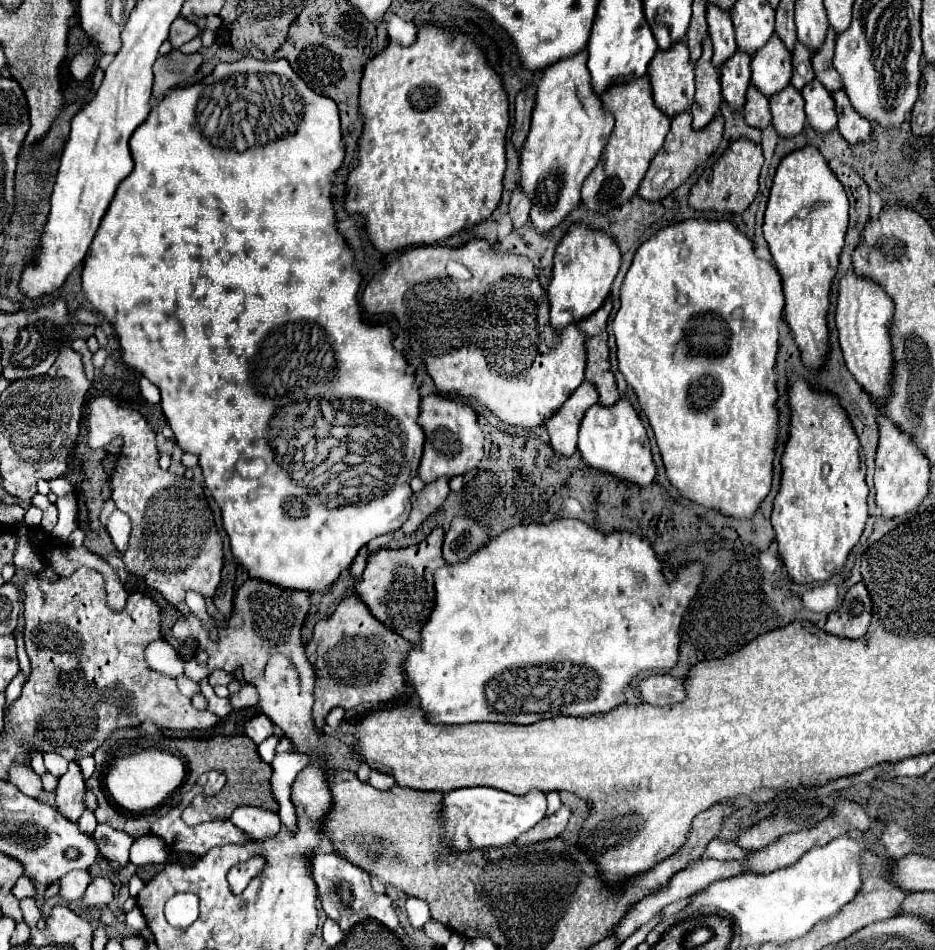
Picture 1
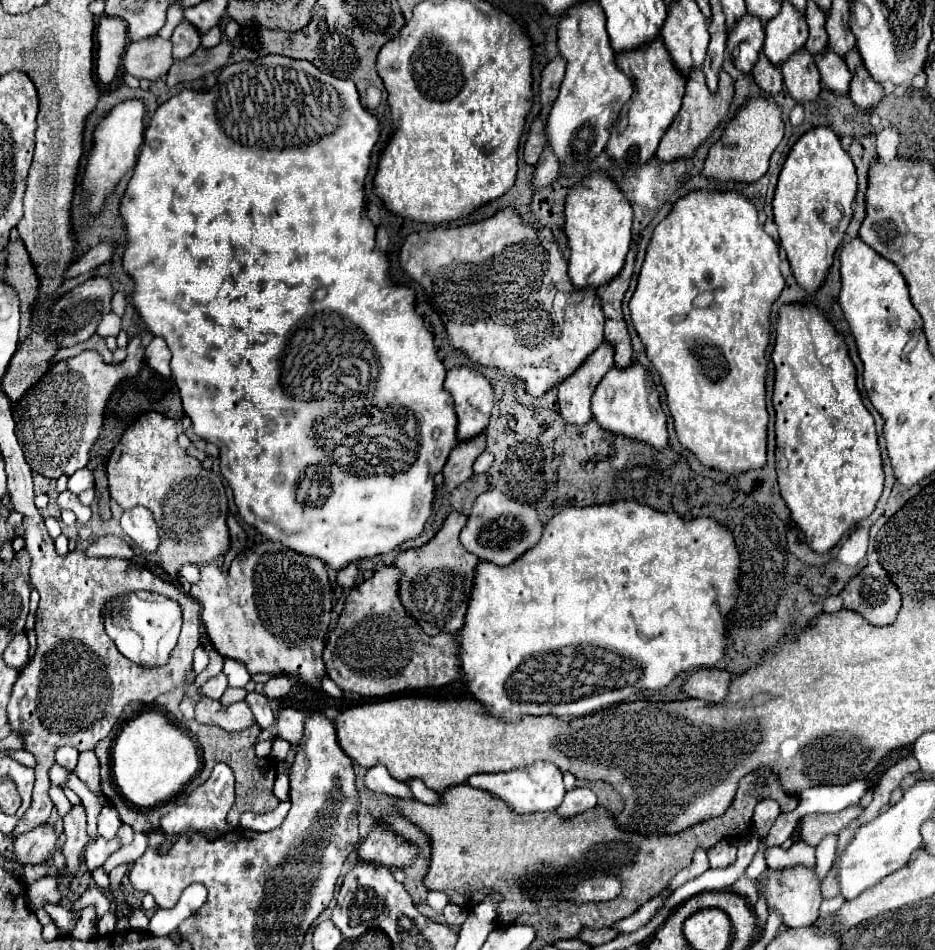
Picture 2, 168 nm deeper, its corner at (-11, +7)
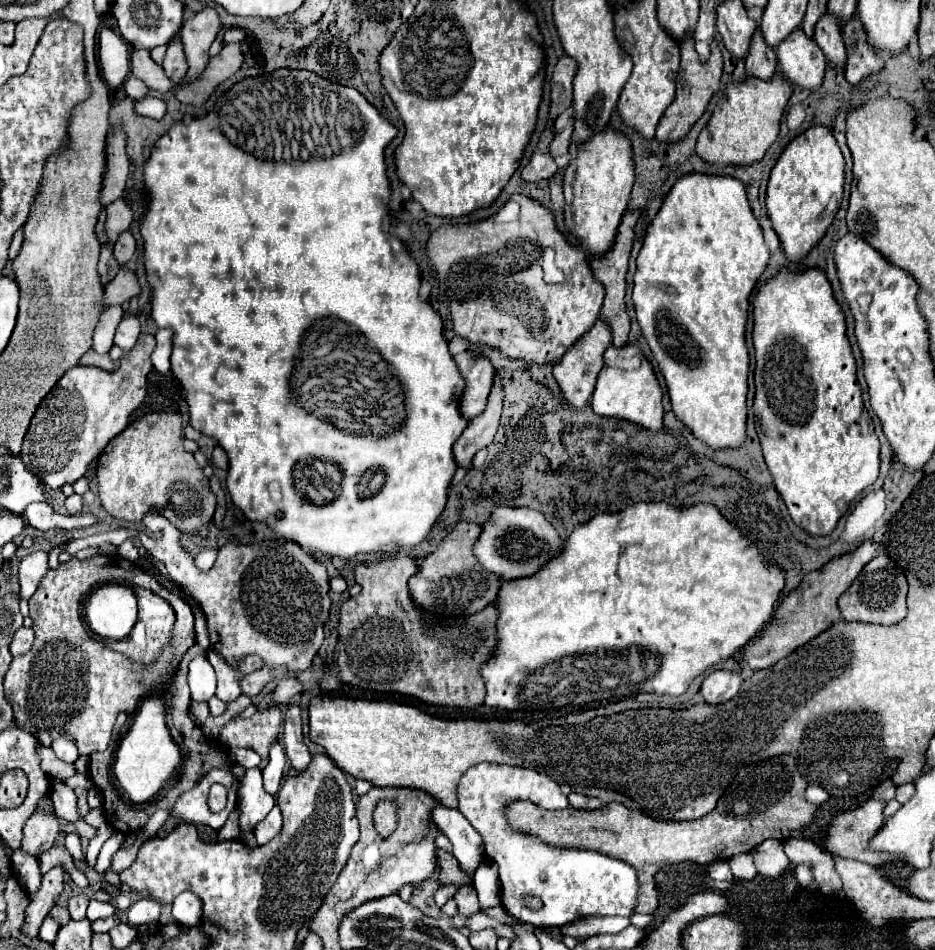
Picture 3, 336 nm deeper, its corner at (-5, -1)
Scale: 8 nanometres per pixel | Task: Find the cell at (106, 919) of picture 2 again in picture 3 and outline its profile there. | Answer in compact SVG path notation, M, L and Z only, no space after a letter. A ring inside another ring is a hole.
M91 900L89 908L87 908L87 918L89 920L97 920L97 918L109 918L113 916L115 906L109 902L99 902L99 900Z

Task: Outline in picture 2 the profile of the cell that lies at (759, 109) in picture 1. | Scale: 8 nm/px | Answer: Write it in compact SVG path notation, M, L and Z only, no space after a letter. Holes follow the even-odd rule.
M759 52L759 58L757 58L757 62L755 62L751 72L753 72L753 78L759 84L759 88L765 90L767 94L773 96L773 94L781 92L781 88L783 88L781 70L779 70L779 66L775 66L775 64L771 64L767 60L765 52Z

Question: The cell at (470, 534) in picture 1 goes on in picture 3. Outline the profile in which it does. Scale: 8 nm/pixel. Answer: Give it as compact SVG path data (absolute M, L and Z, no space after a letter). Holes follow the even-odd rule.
M499 506L481 526L481 536L473 546L473 554L485 570L501 576L503 580L515 580L535 574L545 562L549 562L551 556L555 556L557 548L561 548L561 542L563 540L557 536L555 528L539 510Z

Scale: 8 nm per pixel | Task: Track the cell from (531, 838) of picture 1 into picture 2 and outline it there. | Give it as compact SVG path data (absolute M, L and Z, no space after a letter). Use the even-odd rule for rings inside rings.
M573 788L565 794L565 800L557 808L557 812L563 818L571 818L571 816L577 816L577 814L593 808L593 806L597 806L597 796L589 788Z

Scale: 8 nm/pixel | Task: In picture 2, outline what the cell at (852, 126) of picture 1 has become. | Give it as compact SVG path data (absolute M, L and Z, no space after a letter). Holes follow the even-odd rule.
M853 48L851 52L847 52L845 60L847 60L849 72L851 72L851 76L853 76L853 78L851 78L851 88L849 88L851 100L853 100L859 108L863 108L863 110L873 108L873 106L883 98L883 86L869 76L867 68L863 66L863 60L861 60L857 48Z

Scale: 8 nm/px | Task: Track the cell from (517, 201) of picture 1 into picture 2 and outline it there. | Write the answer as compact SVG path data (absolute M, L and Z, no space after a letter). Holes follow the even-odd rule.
M547 146L535 166L535 178L533 178L533 190L541 190L545 186L549 186L557 174L559 174L559 160L557 156L553 154L553 150Z

